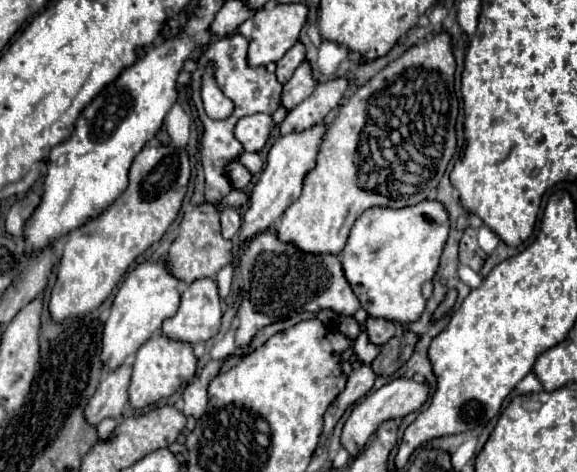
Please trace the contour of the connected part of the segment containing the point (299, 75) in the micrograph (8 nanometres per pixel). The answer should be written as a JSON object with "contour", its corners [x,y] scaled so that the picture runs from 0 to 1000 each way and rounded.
{"contour":[[[530,129],[510,150],[506,167],[492,180],[489,189],[489,201],[485,201],[485,222],[503,235],[510,231],[516,218],[523,218],[541,193],[544,193],[548,176],[541,167],[541,155],[537,155],[537,138],[530,138]]]}

